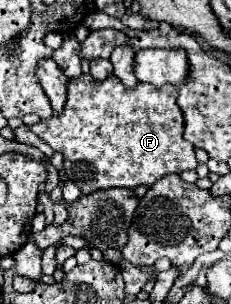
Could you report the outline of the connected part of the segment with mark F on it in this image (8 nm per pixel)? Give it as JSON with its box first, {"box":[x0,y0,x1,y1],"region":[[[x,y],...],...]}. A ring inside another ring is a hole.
{"box":[34,74,198,194],"region":[[[82,74],[78,80],[68,80],[66,90],[68,90],[68,98],[66,98],[66,106],[64,106],[62,114],[58,114],[58,116],[54,116],[54,118],[50,118],[50,120],[40,122],[38,126],[34,126],[34,128],[38,128],[38,130],[34,130],[34,132],[38,134],[38,138],[42,138],[46,144],[50,144],[52,150],[56,150],[56,152],[60,152],[60,154],[64,156],[64,172],[66,172],[68,180],[74,182],[74,184],[82,190],[82,194],[92,194],[92,192],[96,192],[96,190],[116,188],[116,186],[118,186],[118,188],[152,186],[158,178],[162,178],[162,176],[166,176],[166,174],[180,174],[180,172],[184,172],[184,170],[194,170],[194,168],[196,168],[198,160],[196,160],[196,156],[194,156],[194,146],[184,140],[184,114],[180,112],[180,106],[178,106],[178,102],[176,102],[176,100],[178,100],[178,88],[176,88],[176,86],[170,86],[170,84],[168,84],[168,86],[162,86],[162,88],[154,88],[152,84],[138,84],[136,88],[130,88],[130,90],[128,90],[128,88],[122,86],[122,82],[120,82],[116,76],[108,76],[106,80],[96,82],[96,80],[92,80],[90,74]]]}

